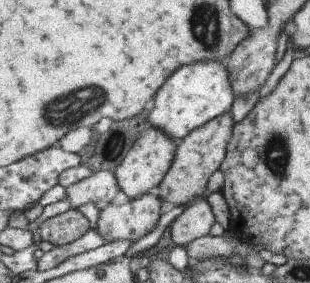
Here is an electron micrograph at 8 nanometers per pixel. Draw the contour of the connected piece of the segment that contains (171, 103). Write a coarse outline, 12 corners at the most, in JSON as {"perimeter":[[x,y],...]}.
{"perimeter":[[225,64],[176,71],[149,122],[180,143],[229,112]]}

